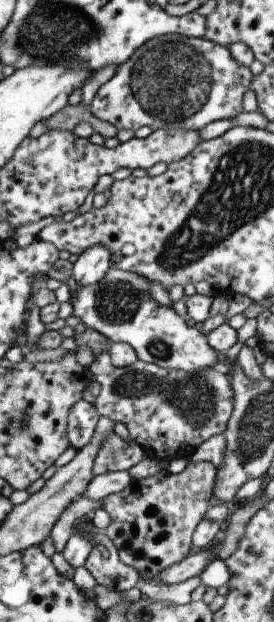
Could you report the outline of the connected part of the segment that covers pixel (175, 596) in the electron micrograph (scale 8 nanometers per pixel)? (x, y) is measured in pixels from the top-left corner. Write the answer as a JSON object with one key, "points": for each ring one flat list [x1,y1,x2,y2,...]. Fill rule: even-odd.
{"points":[[199,574,192,576,184,582,172,584,169,586,159,584,145,583,143,579,138,578,135,588,141,595,147,596,152,601,168,601,176,605,187,604,191,601,191,592,201,583]]}

